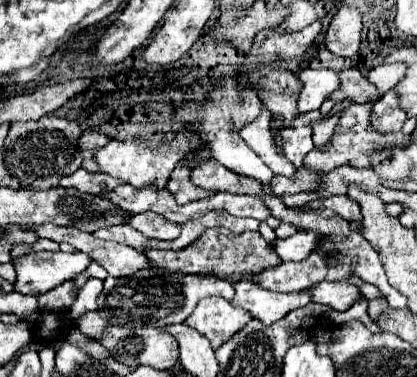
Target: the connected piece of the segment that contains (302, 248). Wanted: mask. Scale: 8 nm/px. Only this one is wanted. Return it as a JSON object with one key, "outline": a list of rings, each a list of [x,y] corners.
{"outline":[[[295,232],[293,236],[289,236],[285,240],[277,238],[275,250],[281,260],[303,260],[315,250],[317,242],[319,242],[319,238],[315,238],[315,234],[311,234],[311,232]]]}

